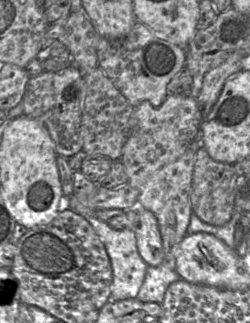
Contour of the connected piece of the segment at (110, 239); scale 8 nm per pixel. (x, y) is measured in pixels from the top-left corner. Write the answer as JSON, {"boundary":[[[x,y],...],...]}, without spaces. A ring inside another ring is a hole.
{"boundary":[[[83,215],[105,246],[112,267],[110,301],[136,298],[148,265],[139,254],[135,232],[116,230],[94,215]]]}

